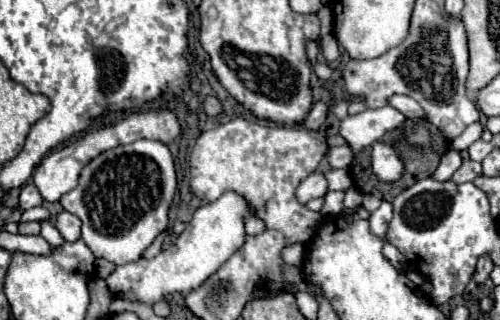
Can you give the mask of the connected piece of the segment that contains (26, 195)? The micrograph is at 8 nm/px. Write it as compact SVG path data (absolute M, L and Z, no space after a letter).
M26 183L20 193L20 209L32 209L36 205L42 205L42 197L32 183Z

